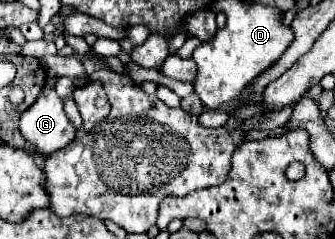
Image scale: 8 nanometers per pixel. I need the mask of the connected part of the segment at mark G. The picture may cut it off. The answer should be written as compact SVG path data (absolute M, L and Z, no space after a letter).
M45 86L37 102L23 112L19 126L25 140L35 144L45 156L65 148L77 134L75 124L63 110L63 100L57 96L55 88L49 86Z

